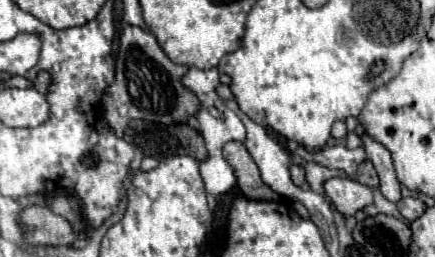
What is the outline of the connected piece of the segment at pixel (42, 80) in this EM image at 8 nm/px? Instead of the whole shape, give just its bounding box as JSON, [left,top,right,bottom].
[33,71,53,93]

